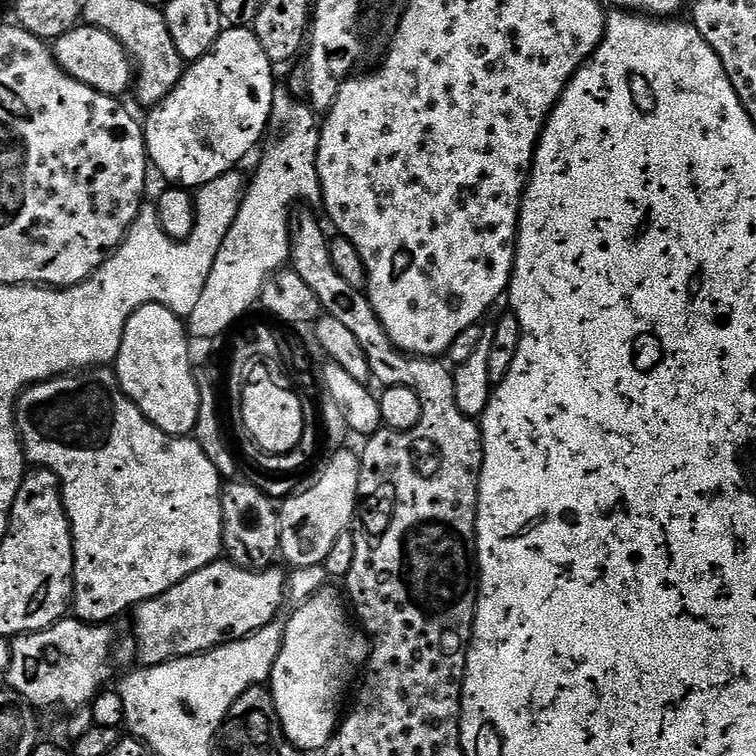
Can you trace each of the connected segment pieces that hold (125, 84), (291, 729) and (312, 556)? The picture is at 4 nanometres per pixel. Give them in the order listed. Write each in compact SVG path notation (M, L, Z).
M77 26L66 34L62 34L51 45L51 50L56 55L58 66L70 74L78 82L91 88L97 88L107 96L123 97L123 92L133 87L134 61L128 51L106 30L91 26Z
M321 590L309 600L303 601L299 605L300 609L289 620L286 620L284 645L274 662L274 670L270 677L272 701L276 707L282 730L286 734L288 743L300 749L304 754L316 752L319 748L320 751L327 749L342 719L340 703L344 700L344 691L351 686L356 671L358 671L358 676L361 669L367 665L370 655L370 641L354 623L342 596L342 601L340 601L338 593L328 591Z
M333 451L332 461L325 466L320 480L311 481L312 489L309 492L297 491L279 505L282 522L280 556L289 569L323 564L334 542L338 542L338 538L353 527L360 498L360 457L355 451L348 451Z

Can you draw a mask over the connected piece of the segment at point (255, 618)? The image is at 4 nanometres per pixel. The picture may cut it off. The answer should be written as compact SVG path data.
M224 558L207 564L162 595L136 605L136 625L132 632L136 635L139 663L144 666L165 664L167 660L196 656L199 652L244 640L279 617L276 615L287 592L288 576L283 567L251 572Z

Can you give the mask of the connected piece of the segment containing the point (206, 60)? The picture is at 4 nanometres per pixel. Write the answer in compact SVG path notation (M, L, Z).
M228 26L221 31L212 51L201 60L191 61L185 67L184 77L174 86L170 95L161 104L155 105L143 121L144 141L148 147L148 158L153 169L156 168L172 186L185 190L198 190L204 184L214 182L222 174L233 171L252 152L256 143L265 139L268 119L272 113L274 90L278 80L272 77L274 65L262 50L255 31L248 26Z

